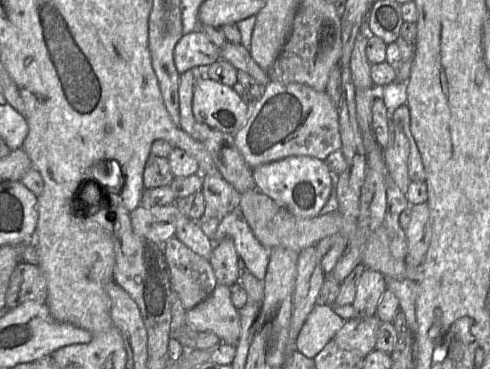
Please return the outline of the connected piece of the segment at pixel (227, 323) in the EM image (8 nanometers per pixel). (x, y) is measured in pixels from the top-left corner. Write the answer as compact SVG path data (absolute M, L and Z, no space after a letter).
M217 284L205 301L186 312L186 323L197 332L214 333L221 343L235 346L240 334L240 319L231 301L230 287Z

